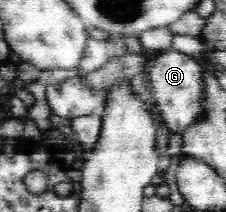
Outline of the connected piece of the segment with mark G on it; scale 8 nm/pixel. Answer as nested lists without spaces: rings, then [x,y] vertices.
[[[172,47],[160,50],[160,54],[156,56],[154,64],[150,70],[150,84],[152,88],[146,90],[146,86],[138,88],[138,102],[141,106],[148,108],[156,108],[160,112],[160,118],[166,122],[166,126],[170,130],[174,130],[176,134],[184,132],[194,120],[206,120],[209,118],[209,110],[206,98],[207,80],[206,73],[203,72],[202,63],[188,54],[182,54],[179,50]]]

